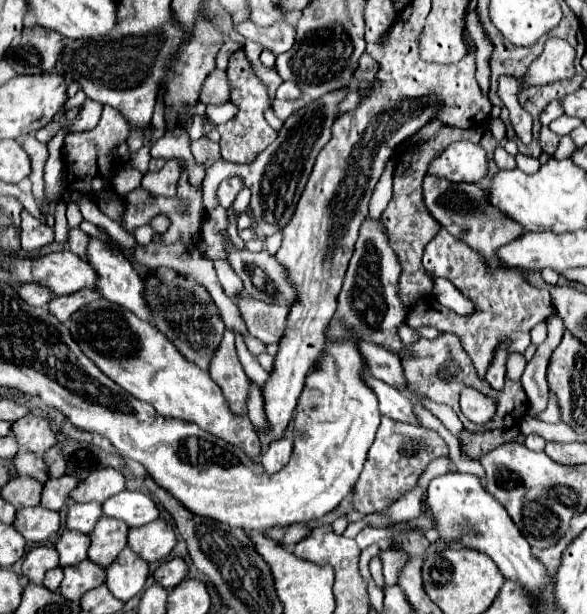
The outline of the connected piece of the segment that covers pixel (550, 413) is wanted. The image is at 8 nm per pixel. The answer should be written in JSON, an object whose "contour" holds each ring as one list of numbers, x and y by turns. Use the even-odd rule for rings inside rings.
{"contour":[[549,392,547,409,537,416,537,418,546,423,558,423,560,421,560,410,557,404,557,397,553,392]]}

